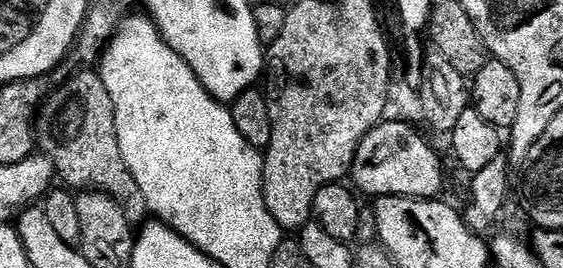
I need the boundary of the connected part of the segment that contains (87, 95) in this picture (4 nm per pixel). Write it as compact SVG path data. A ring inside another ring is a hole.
M90 69L79 70L41 104L36 115L36 147L53 161L57 178L61 182L63 179L67 188L110 195L122 206L131 224L141 224L147 218L144 193L140 193L140 185L136 185L136 177L132 177L120 153L112 97L104 89L101 74Z

